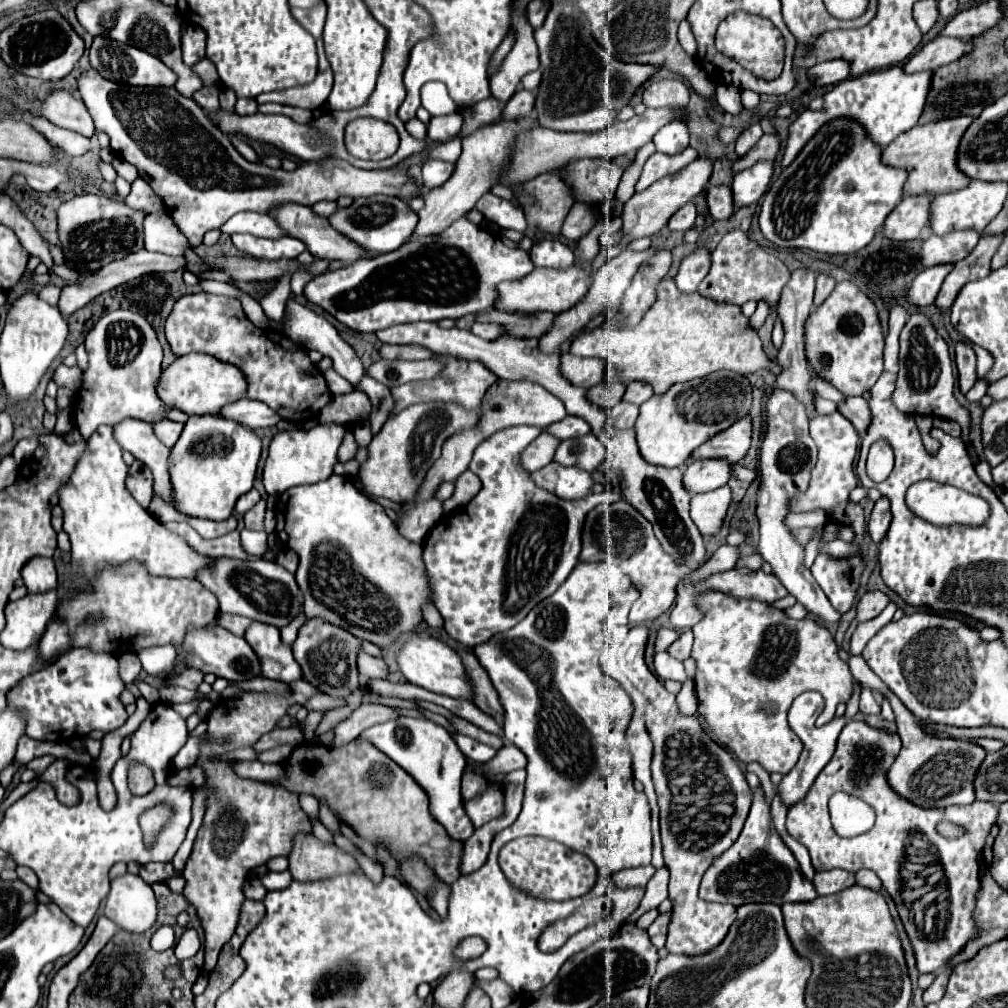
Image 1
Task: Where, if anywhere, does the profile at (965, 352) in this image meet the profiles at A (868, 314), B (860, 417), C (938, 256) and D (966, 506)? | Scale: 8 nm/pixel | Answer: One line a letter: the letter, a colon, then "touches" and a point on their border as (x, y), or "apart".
A: apart
B: apart
C: apart
D: apart

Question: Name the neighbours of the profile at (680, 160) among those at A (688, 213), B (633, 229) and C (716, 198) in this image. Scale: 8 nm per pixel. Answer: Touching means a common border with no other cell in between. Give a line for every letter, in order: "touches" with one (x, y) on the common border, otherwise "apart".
A: apart
B: touches (669, 175)
C: apart

